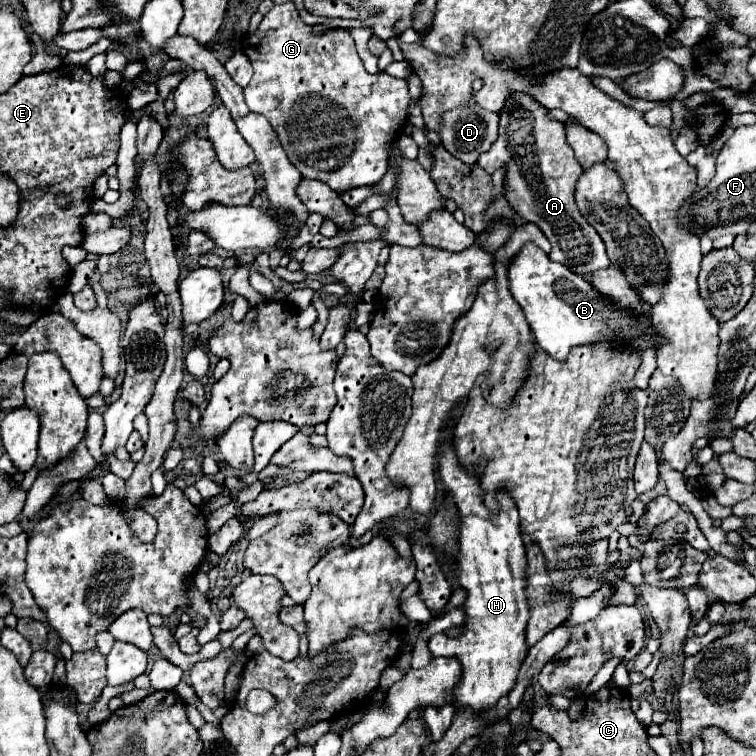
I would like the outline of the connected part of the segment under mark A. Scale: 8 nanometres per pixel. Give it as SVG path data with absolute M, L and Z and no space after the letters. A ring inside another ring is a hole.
M529 94L509 96L499 112L499 138L479 156L477 166L491 174L501 162L509 164L509 202L517 216L537 224L547 234L553 246L549 252L553 262L567 266L583 278L591 278L595 272L609 268L609 258L601 236L581 216L575 202L575 184L583 168L565 140L565 124L547 118L545 112L547 110L537 100L529 98Z

